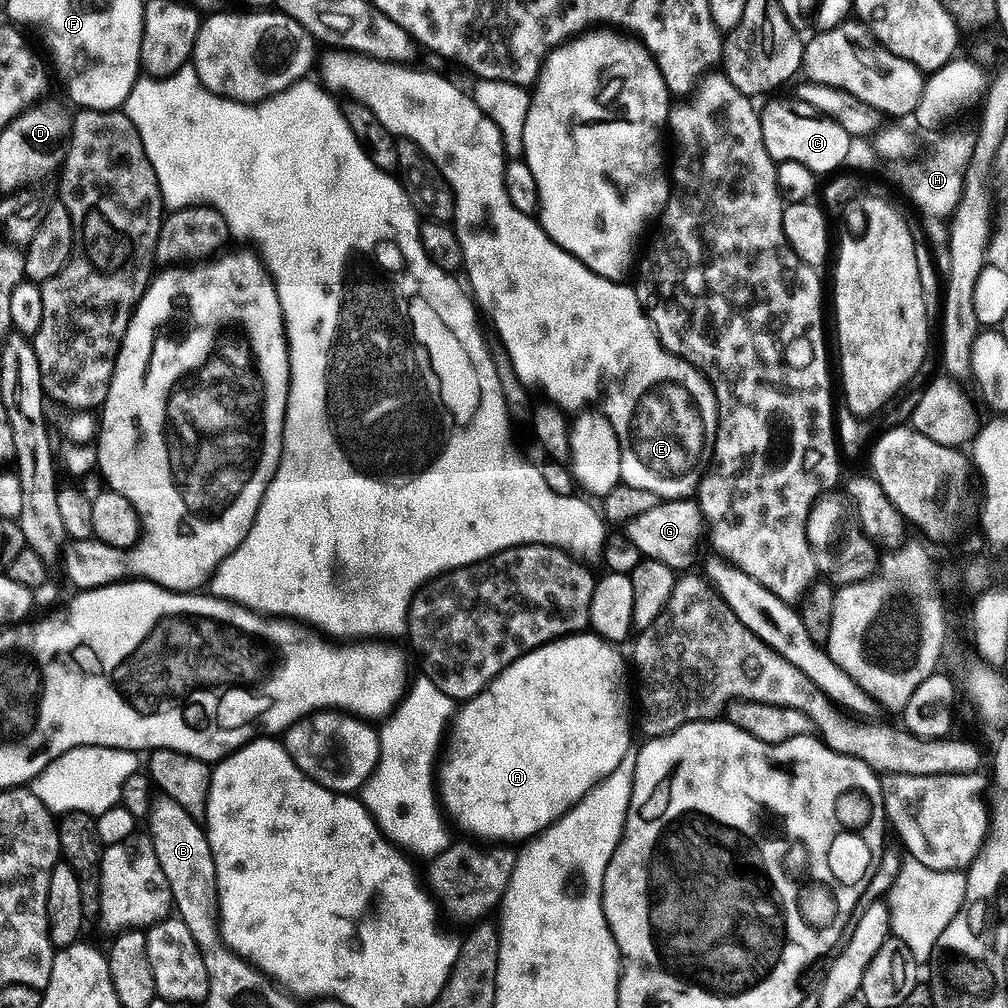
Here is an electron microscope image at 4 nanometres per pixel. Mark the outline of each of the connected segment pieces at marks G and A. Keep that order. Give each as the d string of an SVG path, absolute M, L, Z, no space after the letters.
M695 499L661 500L654 510L638 514L626 526L626 535L638 546L641 557L658 562L666 562L673 570L688 570L696 560L696 551L700 548L700 539L706 536L706 517L700 512Z
M588 630L577 632L575 636L564 636L561 640L551 640L541 648L518 657L510 666L503 668L477 696L471 696L455 709L450 727L446 732L446 743L438 760L438 800L451 823L453 820L462 831L472 835L469 837L480 842L512 842L508 840L527 842L533 836L539 836L559 816L565 816L566 813L571 812L573 806L595 784L602 782L602 778L606 778L606 774L610 774L610 770L614 770L614 766L622 762L622 758L633 747L634 708L628 705L630 672L629 669L628 672L624 669L624 660L616 648L619 647L615 643L606 641Z

